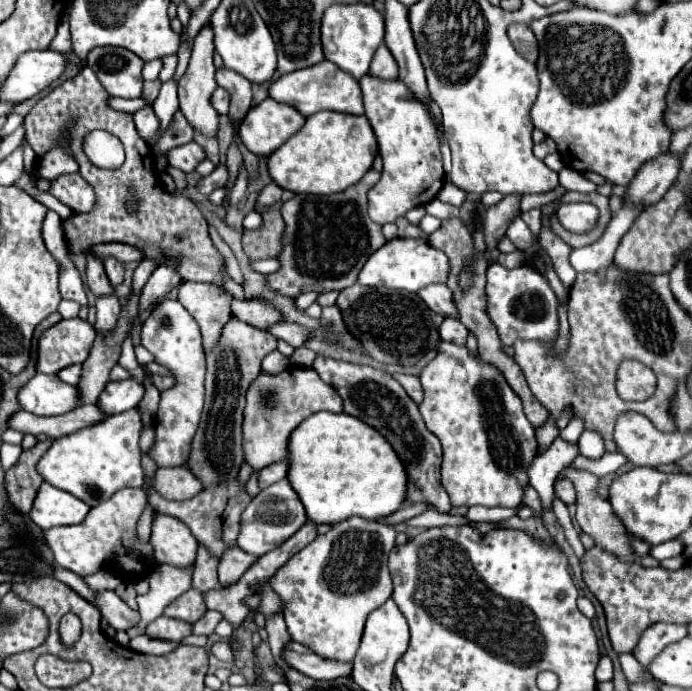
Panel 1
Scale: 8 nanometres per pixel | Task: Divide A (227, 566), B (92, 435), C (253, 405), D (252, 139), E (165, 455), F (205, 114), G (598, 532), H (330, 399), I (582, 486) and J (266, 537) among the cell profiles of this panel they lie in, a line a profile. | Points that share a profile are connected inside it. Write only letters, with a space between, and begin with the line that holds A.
A
B
C H
D
E
F
G I
J

